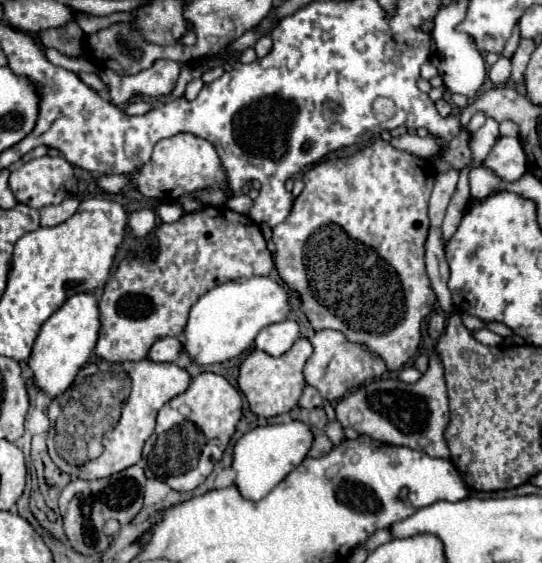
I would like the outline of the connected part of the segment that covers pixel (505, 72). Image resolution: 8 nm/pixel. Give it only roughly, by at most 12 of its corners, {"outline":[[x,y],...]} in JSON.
{"outline":[[500,56],[488,76],[495,86],[511,75],[510,59]]}

